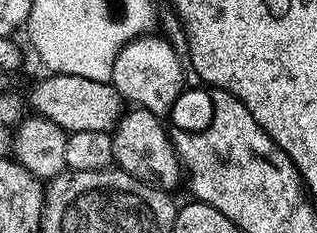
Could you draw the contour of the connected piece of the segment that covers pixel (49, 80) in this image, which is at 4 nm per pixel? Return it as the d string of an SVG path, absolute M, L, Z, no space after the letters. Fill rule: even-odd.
M50 74L43 82L34 86L34 91L28 94L28 106L39 118L47 118L60 124L62 130L75 134L81 130L88 132L110 132L119 124L124 114L124 99L117 88L110 82L100 80L84 80L84 76L71 74ZM42 93L48 93L43 96Z

